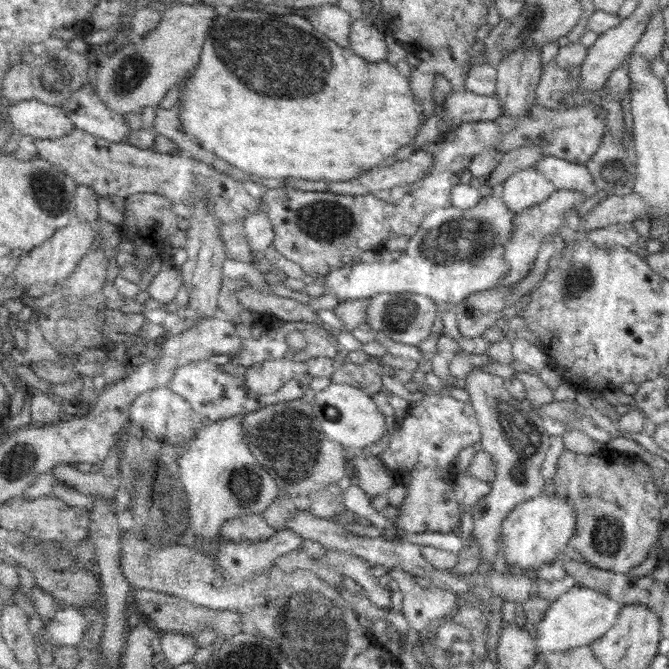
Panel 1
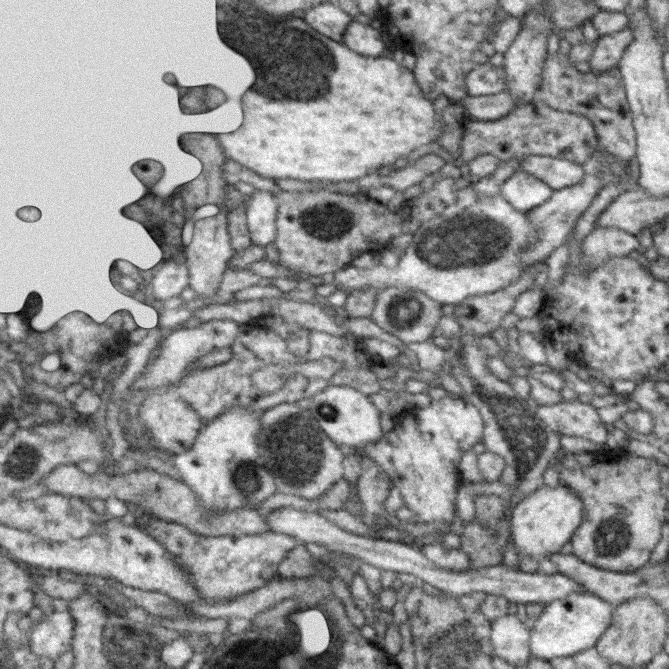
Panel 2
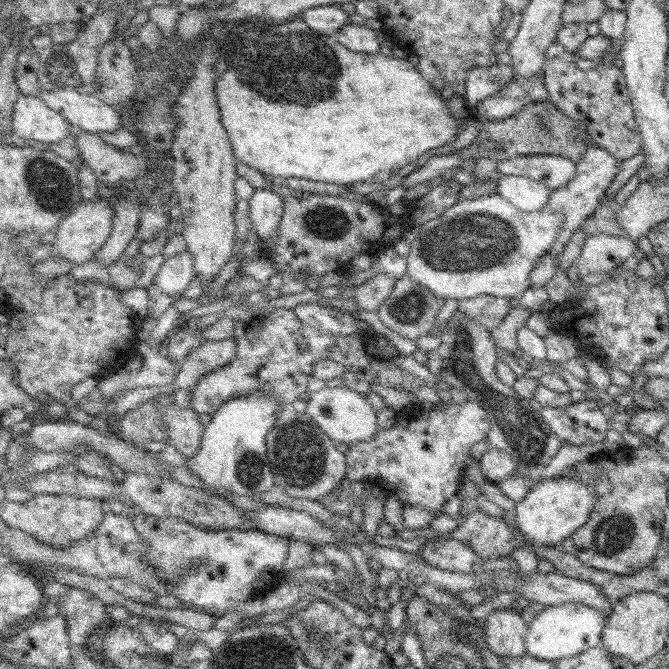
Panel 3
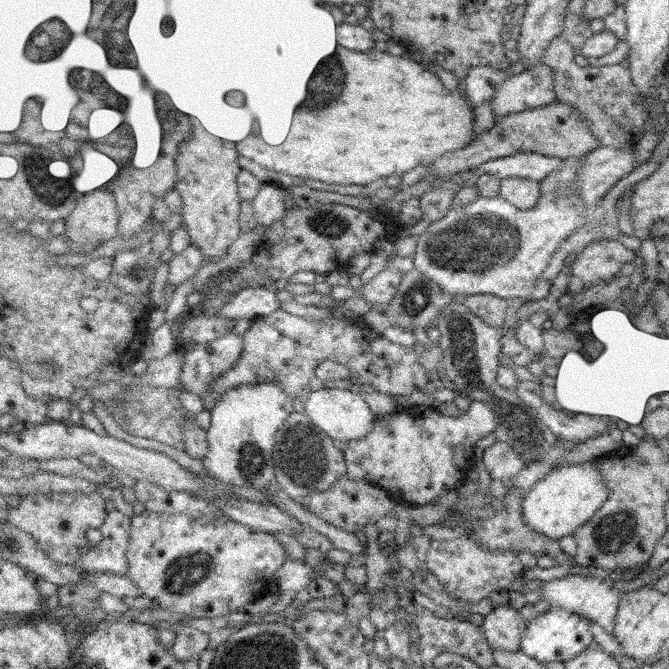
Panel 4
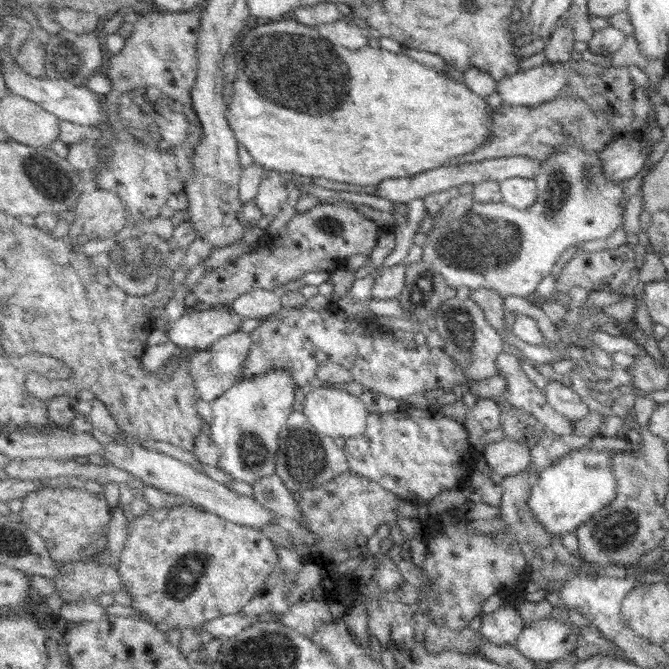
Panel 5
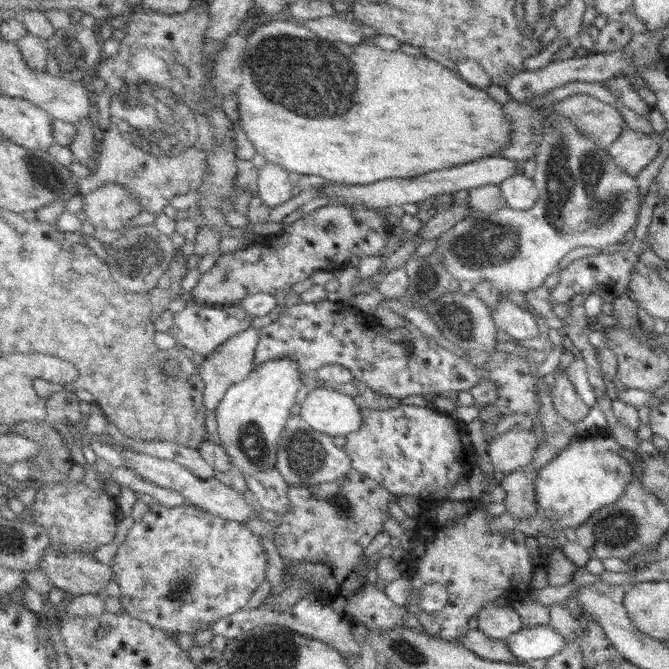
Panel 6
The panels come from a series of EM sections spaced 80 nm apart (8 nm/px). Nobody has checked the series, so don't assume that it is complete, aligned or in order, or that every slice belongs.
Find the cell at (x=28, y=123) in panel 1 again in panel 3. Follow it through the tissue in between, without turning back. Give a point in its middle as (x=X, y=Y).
(x=35, y=120)

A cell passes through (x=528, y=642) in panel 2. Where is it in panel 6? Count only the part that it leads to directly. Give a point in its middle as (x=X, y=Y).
(x=500, y=622)

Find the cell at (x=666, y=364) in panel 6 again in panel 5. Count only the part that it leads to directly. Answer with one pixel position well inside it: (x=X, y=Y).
(x=647, y=375)

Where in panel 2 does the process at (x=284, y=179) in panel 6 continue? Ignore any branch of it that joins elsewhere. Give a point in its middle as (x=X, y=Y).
(x=264, y=209)

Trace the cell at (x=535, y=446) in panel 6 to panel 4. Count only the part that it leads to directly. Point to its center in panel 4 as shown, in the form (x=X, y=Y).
(x=502, y=461)

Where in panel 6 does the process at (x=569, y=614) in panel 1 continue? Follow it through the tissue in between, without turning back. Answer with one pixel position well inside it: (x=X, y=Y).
(x=544, y=643)

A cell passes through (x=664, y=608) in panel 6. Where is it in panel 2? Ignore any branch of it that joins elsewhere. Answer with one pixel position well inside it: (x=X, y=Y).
(x=639, y=628)

